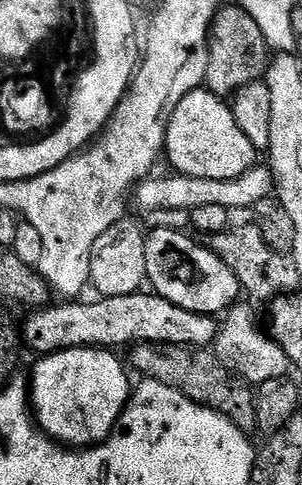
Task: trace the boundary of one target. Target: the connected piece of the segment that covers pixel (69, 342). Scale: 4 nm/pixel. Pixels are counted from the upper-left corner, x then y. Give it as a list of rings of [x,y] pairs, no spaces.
[[[140,291],[138,293],[130,293],[129,295],[117,295],[116,297],[99,297],[95,301],[87,301],[88,299],[71,299],[66,303],[59,303],[63,305],[48,304],[46,307],[36,308],[27,317],[27,322],[22,322],[21,325],[21,341],[24,346],[27,345],[35,352],[35,355],[46,355],[49,353],[60,353],[66,349],[110,349],[112,351],[118,350],[118,345],[127,345],[126,347],[134,347],[137,345],[176,345],[184,346],[188,349],[207,349],[208,346],[214,342],[217,336],[217,321],[214,316],[206,313],[194,313],[193,311],[185,311],[181,307],[177,307],[173,303],[169,303],[169,299],[159,296],[154,291]]]

